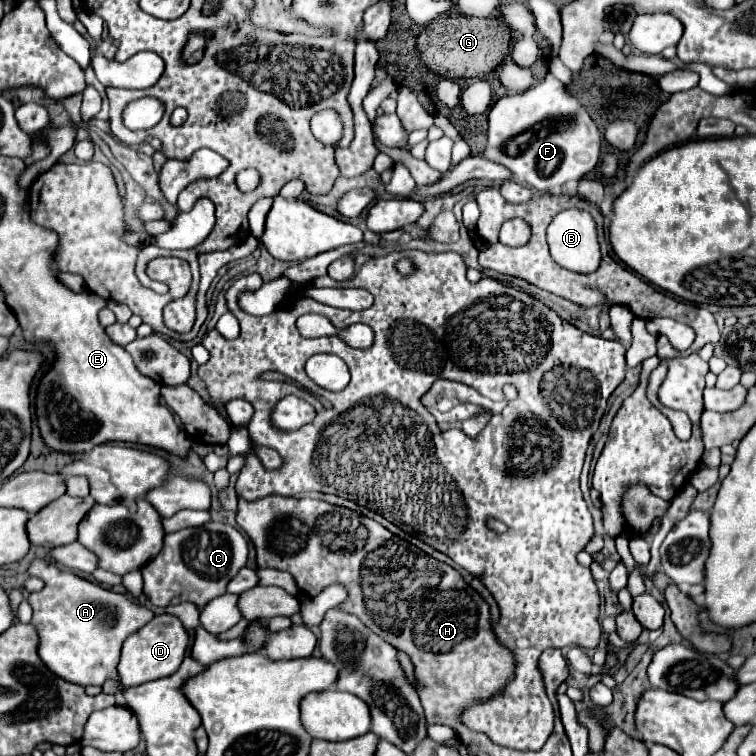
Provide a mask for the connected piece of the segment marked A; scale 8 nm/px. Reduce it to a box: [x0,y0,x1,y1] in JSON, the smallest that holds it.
[29,560,155,686]

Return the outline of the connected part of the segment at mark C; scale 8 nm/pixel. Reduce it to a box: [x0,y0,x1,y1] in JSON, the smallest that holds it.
[141,522,247,610]

